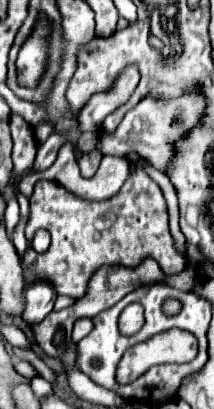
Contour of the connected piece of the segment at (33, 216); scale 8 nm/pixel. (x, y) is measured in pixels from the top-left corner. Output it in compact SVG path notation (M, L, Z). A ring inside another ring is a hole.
M126 155L130 163L130 177L108 201L86 201L72 195L54 181L38 181L30 197L30 221L26 225L26 239L32 241L38 229L46 229L52 243L46 253L36 253L32 247L22 255L24 279L28 289L34 281L50 283L58 295L82 297L88 279L102 265L134 267L144 257L158 261L164 273L178 273L186 267L186 257L174 247L174 237L168 229L168 209L162 189L150 179L142 165L142 157Z

